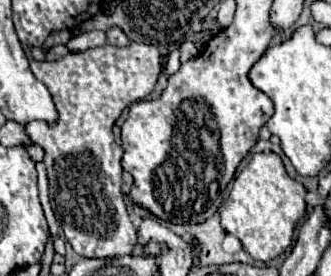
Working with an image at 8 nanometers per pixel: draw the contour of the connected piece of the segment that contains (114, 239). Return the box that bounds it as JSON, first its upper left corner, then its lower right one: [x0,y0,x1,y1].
[24,41,162,257]

